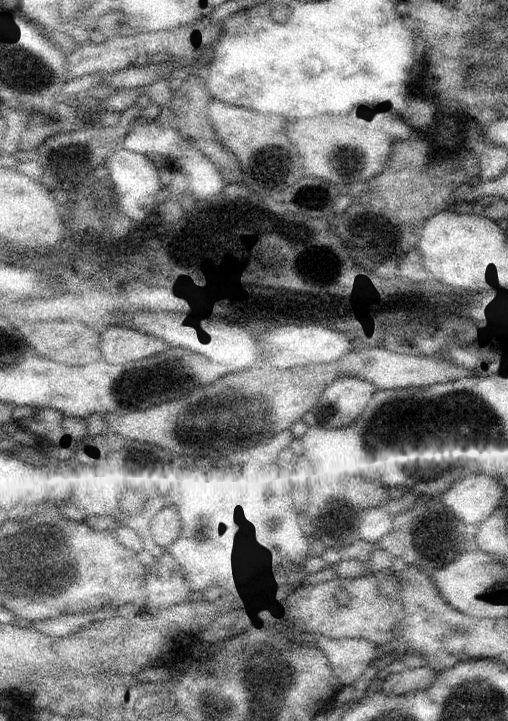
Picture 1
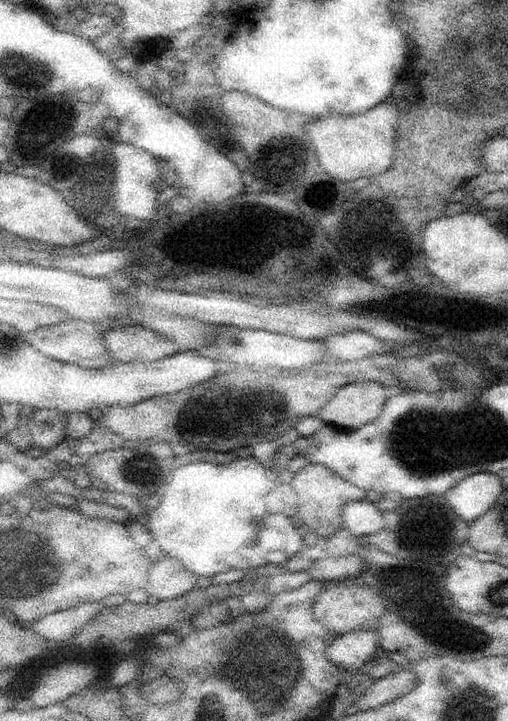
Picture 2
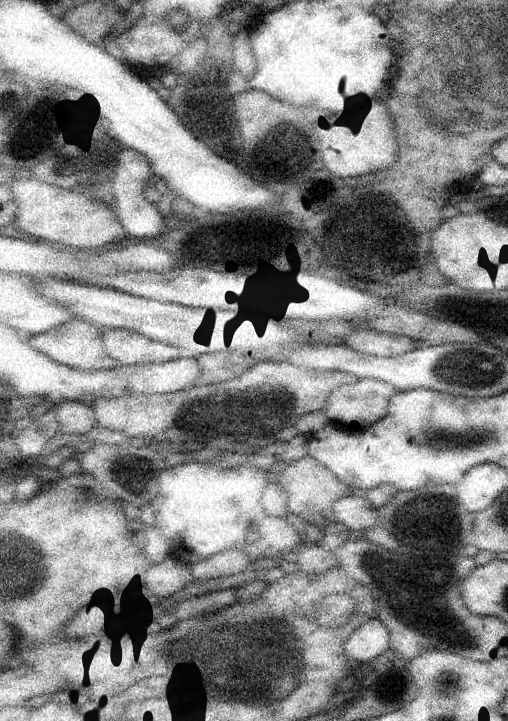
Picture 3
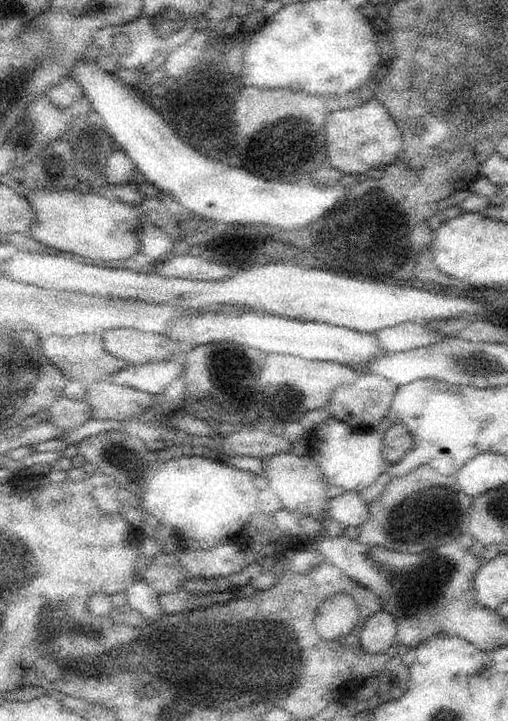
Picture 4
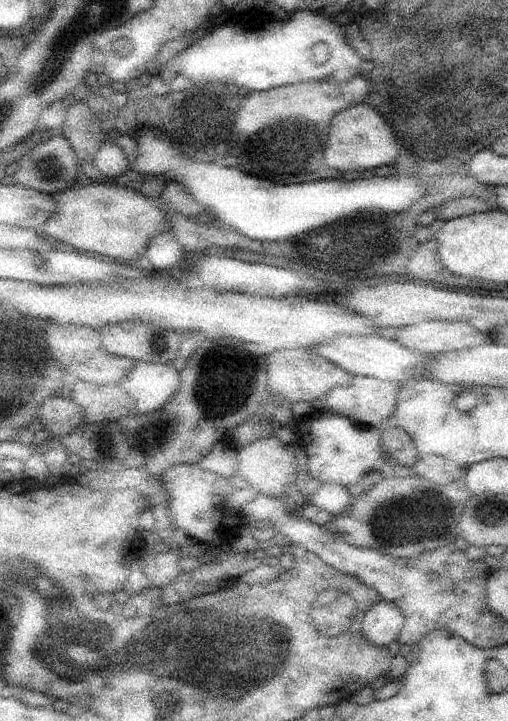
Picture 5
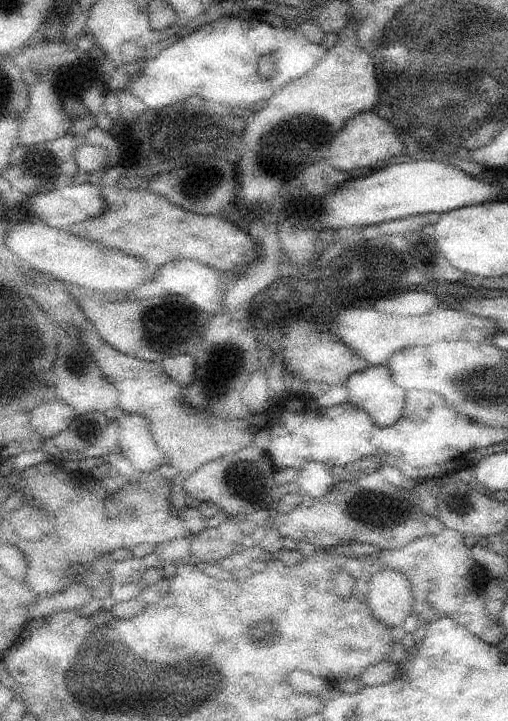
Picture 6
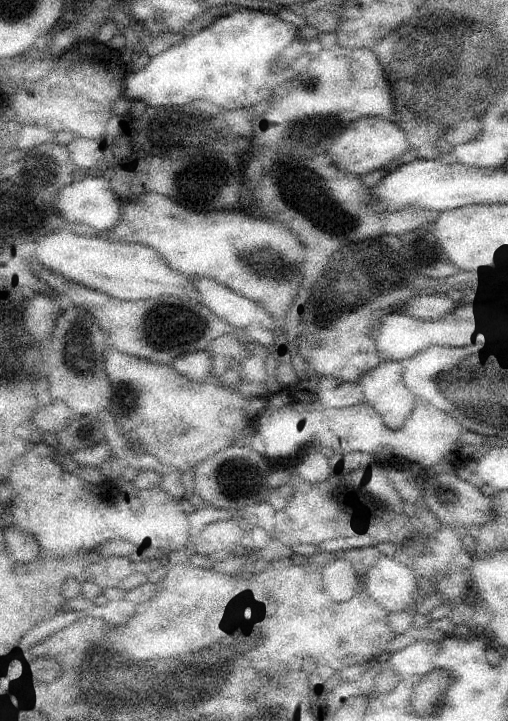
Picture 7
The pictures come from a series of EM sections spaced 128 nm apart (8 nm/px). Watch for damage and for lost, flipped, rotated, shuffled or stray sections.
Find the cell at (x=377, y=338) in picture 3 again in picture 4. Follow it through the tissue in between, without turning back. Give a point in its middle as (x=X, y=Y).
(x=401, y=339)

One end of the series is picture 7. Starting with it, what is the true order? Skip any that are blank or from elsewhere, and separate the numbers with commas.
7, 6, 5, 4, 3, 2, 1

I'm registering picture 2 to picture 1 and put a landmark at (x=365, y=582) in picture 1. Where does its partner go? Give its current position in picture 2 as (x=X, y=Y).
(x=357, y=583)

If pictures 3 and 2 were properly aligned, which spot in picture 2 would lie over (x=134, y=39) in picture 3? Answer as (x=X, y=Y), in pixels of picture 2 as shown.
(x=130, y=37)

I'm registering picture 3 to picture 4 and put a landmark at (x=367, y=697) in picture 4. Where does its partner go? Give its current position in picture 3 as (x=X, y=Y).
(x=364, y=697)

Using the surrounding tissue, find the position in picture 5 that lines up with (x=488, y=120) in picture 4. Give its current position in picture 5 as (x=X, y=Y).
(x=481, y=121)

